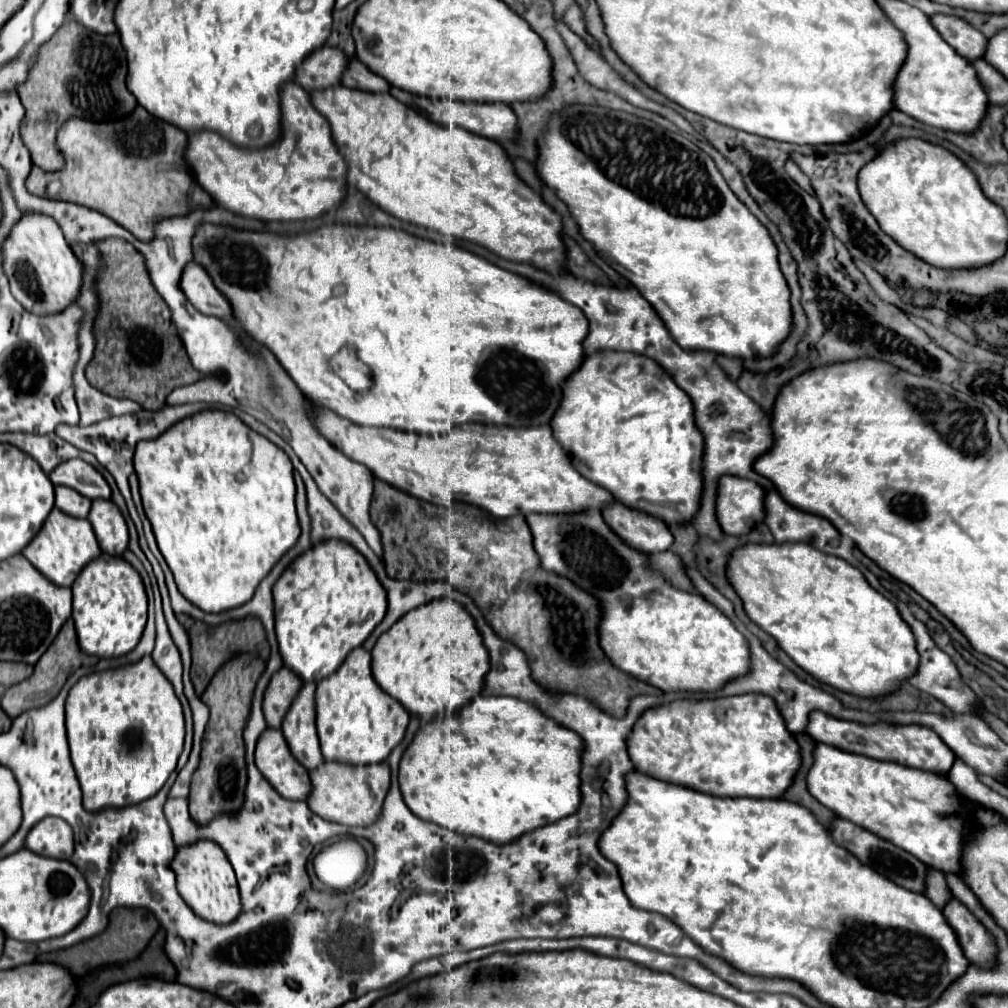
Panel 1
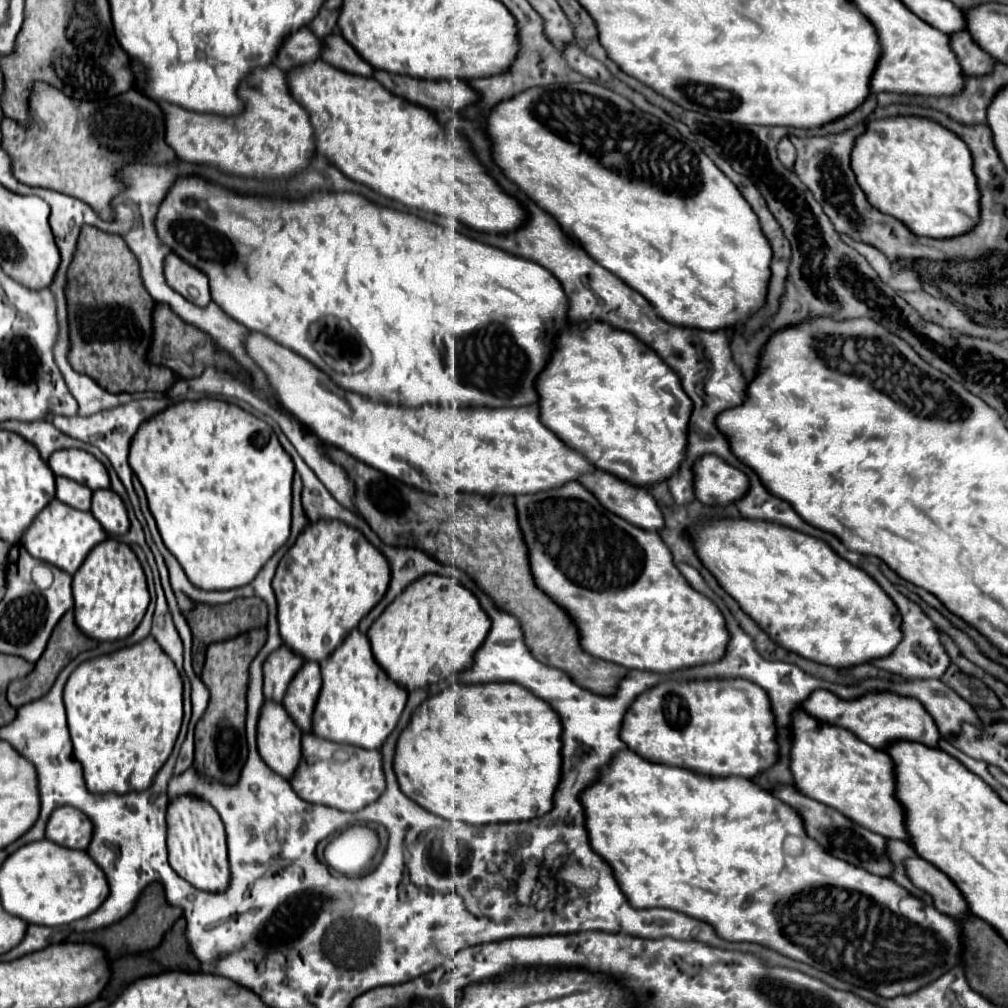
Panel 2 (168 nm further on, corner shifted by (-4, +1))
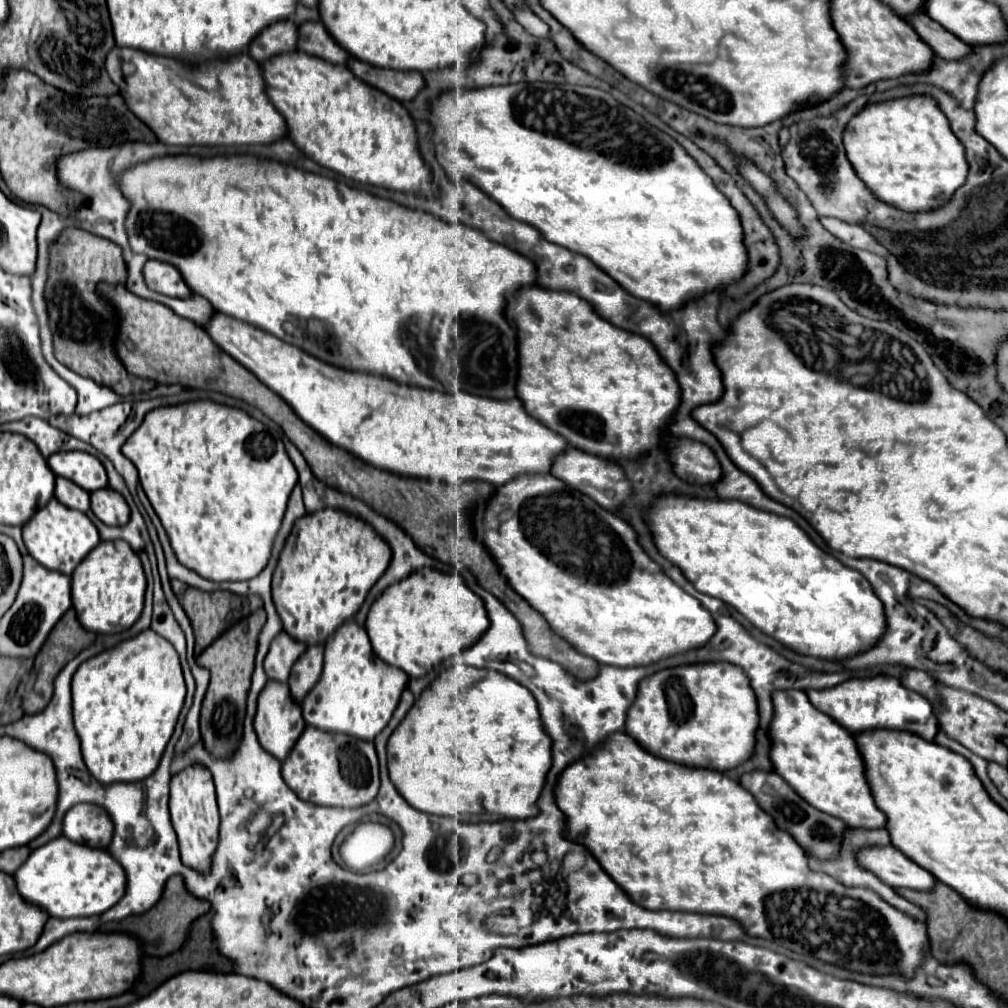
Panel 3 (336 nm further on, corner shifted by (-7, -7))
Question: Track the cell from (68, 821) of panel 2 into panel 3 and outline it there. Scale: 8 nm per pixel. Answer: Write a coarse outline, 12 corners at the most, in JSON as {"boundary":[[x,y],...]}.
{"boundary":[[77,804],[63,818],[63,836],[107,848],[113,824],[103,808]]}

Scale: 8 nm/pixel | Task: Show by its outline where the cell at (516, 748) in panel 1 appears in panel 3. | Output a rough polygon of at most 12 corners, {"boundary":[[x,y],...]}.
{"boundary":[[451,666],[387,744],[413,808],[531,818],[551,738],[525,686]]}

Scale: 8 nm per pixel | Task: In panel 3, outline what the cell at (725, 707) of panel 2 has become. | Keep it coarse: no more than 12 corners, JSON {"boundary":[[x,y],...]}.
{"boundary":[[729,662],[645,678],[625,734],[717,772],[753,756],[749,678]]}

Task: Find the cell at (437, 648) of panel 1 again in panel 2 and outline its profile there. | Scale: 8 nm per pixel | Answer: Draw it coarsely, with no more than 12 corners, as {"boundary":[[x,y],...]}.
{"boundary":[[424,574],[368,630],[406,690],[472,666],[490,630],[456,578]]}

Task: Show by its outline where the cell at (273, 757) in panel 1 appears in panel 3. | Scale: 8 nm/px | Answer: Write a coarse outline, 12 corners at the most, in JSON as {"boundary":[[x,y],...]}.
{"boundary":[[267,682],[257,700],[259,744],[285,760],[305,730],[287,684]]}

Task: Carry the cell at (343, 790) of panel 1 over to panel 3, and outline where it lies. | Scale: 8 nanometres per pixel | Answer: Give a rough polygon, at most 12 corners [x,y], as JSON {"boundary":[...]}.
{"boundary":[[305,728],[283,780],[305,802],[361,808],[373,742]]}

